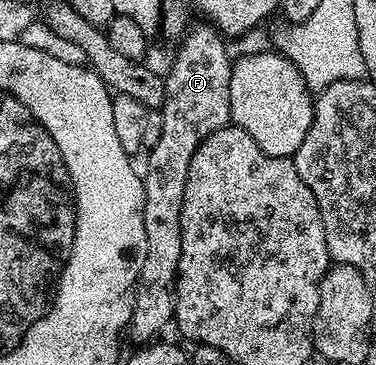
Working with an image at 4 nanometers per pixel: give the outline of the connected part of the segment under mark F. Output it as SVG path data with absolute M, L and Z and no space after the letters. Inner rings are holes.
M209 22L201 23L181 37L182 45L170 69L164 72L164 100L160 109L164 127L160 142L149 149L147 156L150 157L146 160L146 172L144 168L142 176L146 253L134 287L134 305L128 325L128 336L130 332L135 340L133 343L138 346L151 343L159 337L156 335L162 327L174 319L174 281L178 279L180 260L180 210L192 154L196 154L200 142L204 142L208 134L231 123L228 86L232 55L217 27Z

